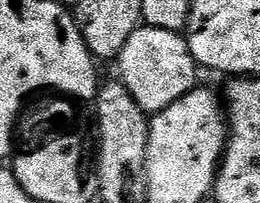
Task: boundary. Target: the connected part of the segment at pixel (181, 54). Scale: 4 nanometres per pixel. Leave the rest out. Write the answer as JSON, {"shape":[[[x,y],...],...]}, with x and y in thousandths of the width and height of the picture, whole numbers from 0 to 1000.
{"shape":[[[535,128],[462,246],[454,310],[462,394],[515,478],[515,498],[573,567],[619,557],[762,409],[762,325],[719,197],[688,163],[627,153],[623,138]]]}

